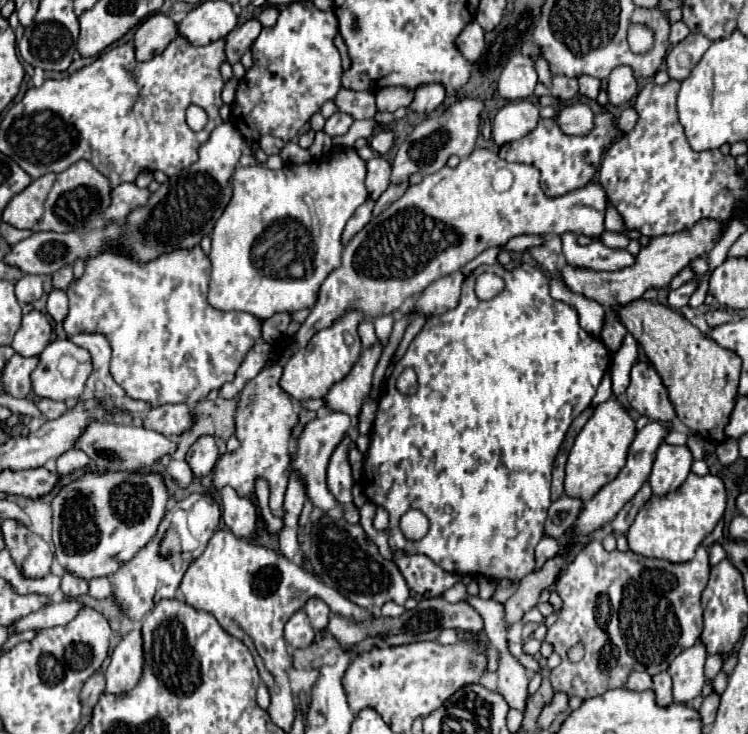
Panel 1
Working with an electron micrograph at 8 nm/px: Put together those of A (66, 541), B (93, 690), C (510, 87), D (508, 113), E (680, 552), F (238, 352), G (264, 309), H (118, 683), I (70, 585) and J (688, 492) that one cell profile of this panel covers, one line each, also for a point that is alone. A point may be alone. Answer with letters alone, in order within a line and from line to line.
A
B
C
D
E J
F
G
H
I

